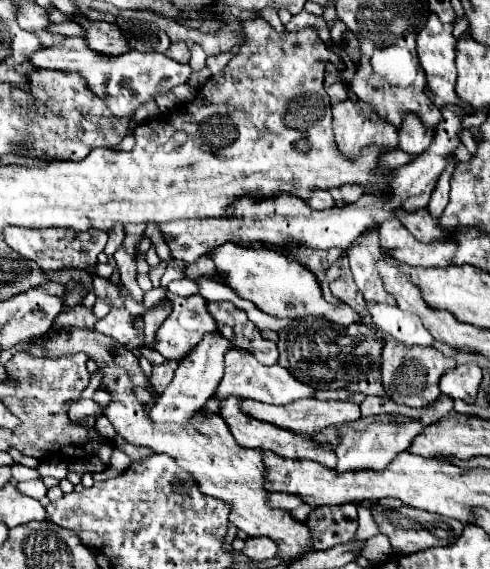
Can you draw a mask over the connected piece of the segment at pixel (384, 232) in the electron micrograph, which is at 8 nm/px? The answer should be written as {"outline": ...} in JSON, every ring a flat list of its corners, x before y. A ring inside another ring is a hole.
{"outline":[[395,219,383,221,379,225,379,235,381,235,381,247,389,251,393,259,407,265,447,267,451,265,451,259,457,251,457,245,453,241,449,243,415,241,413,235]]}

